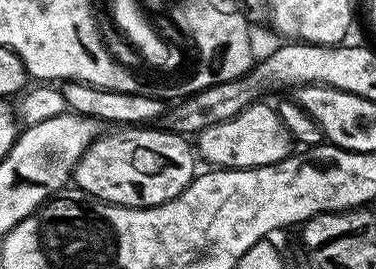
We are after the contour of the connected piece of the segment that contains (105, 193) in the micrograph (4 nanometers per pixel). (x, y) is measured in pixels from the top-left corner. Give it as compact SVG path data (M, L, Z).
M122 127L117 131L110 131L114 133L108 134L107 137L106 134L99 136L98 140L93 141L88 147L88 151L74 168L73 184L110 205L121 205L134 209L152 208L180 196L183 191L190 188L190 183L196 176L195 150L191 142L190 145L186 142L189 140L185 136L172 133L165 127L152 128L156 127Z

